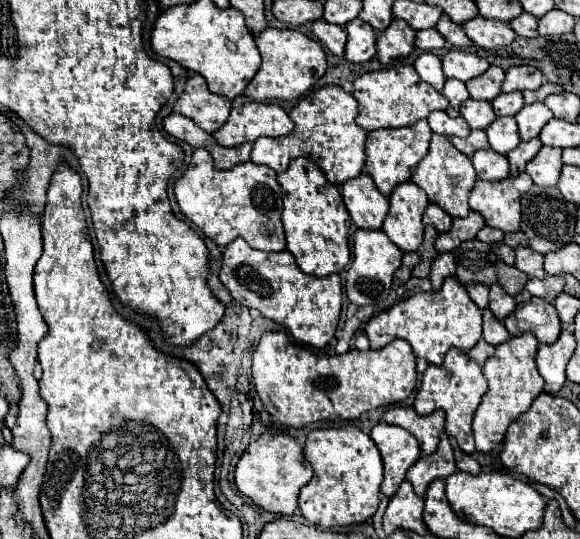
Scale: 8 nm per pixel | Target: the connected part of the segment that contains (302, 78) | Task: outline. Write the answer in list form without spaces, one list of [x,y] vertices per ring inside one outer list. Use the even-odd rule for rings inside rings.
[[[267,28],[257,36],[257,48],[261,52],[263,64],[255,78],[247,84],[245,96],[257,102],[267,102],[267,100],[293,100],[303,96],[327,70],[327,54],[323,46],[305,36],[299,30],[277,30],[277,28]]]

